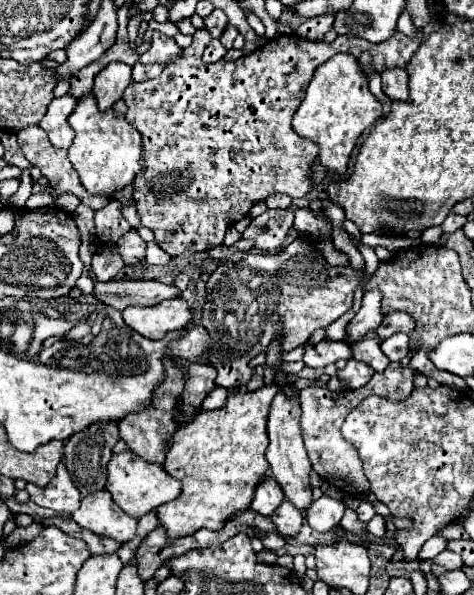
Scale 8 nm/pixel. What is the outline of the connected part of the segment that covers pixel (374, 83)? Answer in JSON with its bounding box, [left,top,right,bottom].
[369,70,385,102]

